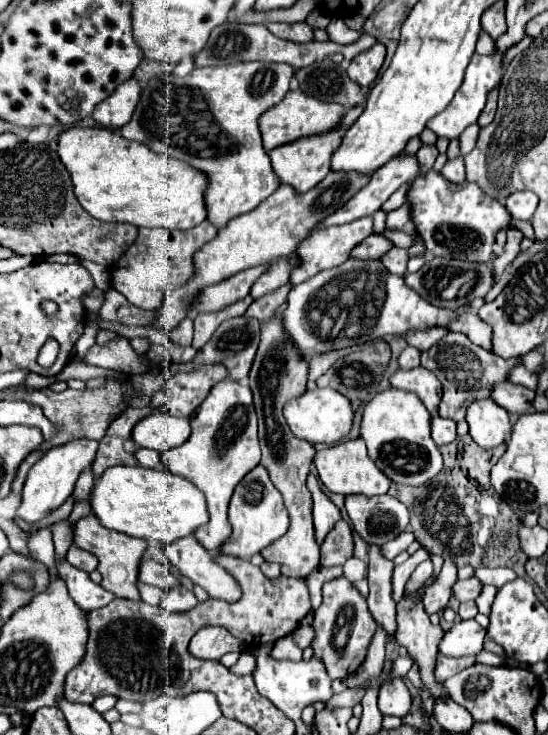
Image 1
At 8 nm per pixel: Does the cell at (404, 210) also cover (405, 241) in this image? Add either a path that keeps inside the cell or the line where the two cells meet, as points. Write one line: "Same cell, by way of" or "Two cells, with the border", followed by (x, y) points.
Two cells, with the border (386, 228), (409, 231)

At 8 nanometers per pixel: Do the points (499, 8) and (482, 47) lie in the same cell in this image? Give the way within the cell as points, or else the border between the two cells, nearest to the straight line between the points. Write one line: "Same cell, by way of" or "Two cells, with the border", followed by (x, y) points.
Two cells, with the border (482, 30), (485, 31), (485, 33), (488, 33), (494, 40), (496, 40)

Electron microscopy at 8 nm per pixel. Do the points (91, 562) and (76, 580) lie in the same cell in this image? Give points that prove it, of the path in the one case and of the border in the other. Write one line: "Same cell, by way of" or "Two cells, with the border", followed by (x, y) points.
Two cells, with the border (66, 560), (69, 563), (71, 563), (71, 565), (74, 565), (75, 567), (78, 567), (80, 570), (86, 571), (89, 574)

